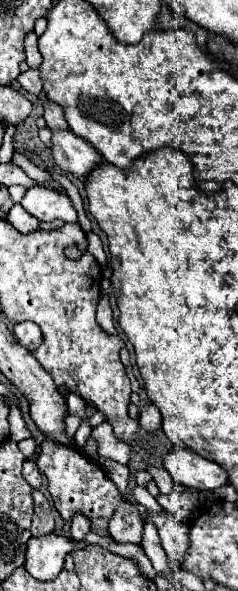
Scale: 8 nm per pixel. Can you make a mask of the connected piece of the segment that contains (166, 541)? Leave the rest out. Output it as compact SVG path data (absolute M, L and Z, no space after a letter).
M162 510L164 514L150 514L152 522L156 524L158 532L160 532L160 542L162 548L168 556L168 566L172 572L182 572L182 556L186 554L186 548L190 544L188 532L190 526L186 522L180 522L176 516L168 514L166 510Z

